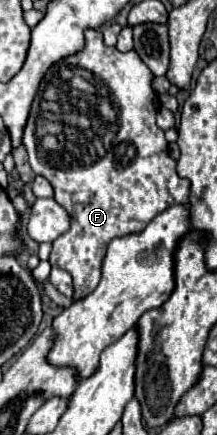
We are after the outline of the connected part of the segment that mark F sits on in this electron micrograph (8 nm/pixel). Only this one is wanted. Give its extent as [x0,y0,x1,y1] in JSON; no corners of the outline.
[22,29,190,301]

